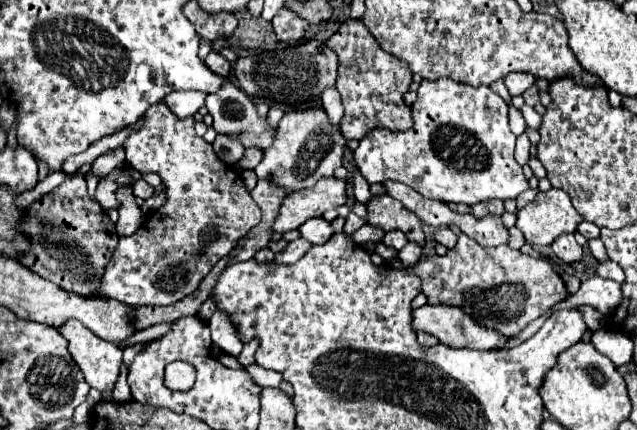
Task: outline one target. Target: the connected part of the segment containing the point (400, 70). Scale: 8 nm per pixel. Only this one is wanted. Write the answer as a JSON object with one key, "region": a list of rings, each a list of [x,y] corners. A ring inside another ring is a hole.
{"region":[[[347,20],[339,32],[327,40],[327,46],[339,56],[335,88],[341,94],[345,108],[339,128],[347,140],[361,140],[375,128],[409,130],[413,126],[411,106],[403,102],[413,78],[413,72],[405,60],[399,60],[379,48],[377,40],[373,40],[361,20]]]}

